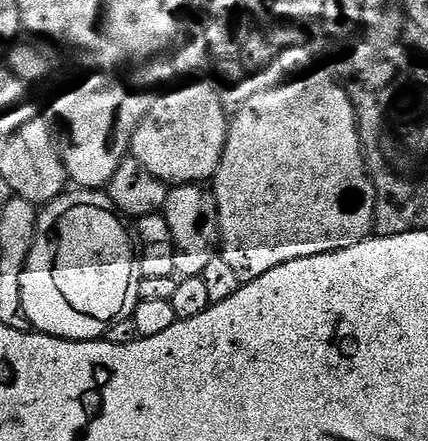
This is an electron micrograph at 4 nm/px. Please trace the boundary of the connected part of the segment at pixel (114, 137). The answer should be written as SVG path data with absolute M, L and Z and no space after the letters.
M157 58L141 67L139 70L133 71L136 72L132 76L132 84L127 84L124 80L119 80L119 75L116 74L109 74L107 71L104 70L96 70L93 71L91 74L88 74L88 77L85 78L84 81L81 82L81 84L76 84L73 86L73 88L68 88L65 90L64 93L61 94L61 96L56 96L52 100L52 112L50 111L50 116L53 121L61 120L60 128L62 131L64 131L64 140L62 136L62 155L64 158L64 168L68 172L68 178L69 181L77 189L80 190L100 190L103 189L105 186L108 185L110 182L110 178L114 178L114 174L118 174L118 166L122 166L122 162L126 159L129 159L130 156L130 149L132 147L132 139L134 138L134 134L138 130L138 126L140 123L142 123L143 120L145 120L152 112L153 108L156 107L158 103L158 96L157 93L152 93L150 89L148 88L160 88L163 89L165 86L163 84L168 84L171 82L172 79L175 78L176 74L178 75L178 68L175 63L170 59L168 61L168 58Z

